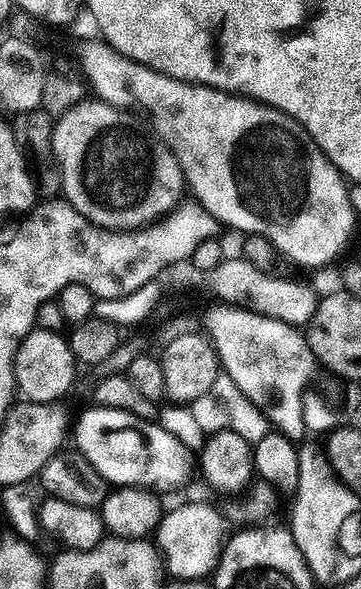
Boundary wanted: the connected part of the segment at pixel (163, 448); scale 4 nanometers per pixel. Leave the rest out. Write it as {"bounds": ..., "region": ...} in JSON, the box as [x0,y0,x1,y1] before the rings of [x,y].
{"bounds":[75,407,195,491],"region":[[[88,407],[81,413],[81,418],[76,418],[75,433],[77,429],[76,452],[83,454],[109,481],[110,486],[140,485],[154,491],[161,489],[177,489],[189,481],[189,476],[195,473],[194,454],[181,442],[175,434],[169,433],[159,423],[144,421],[127,411],[115,411],[114,409],[102,409],[100,407]]]}

